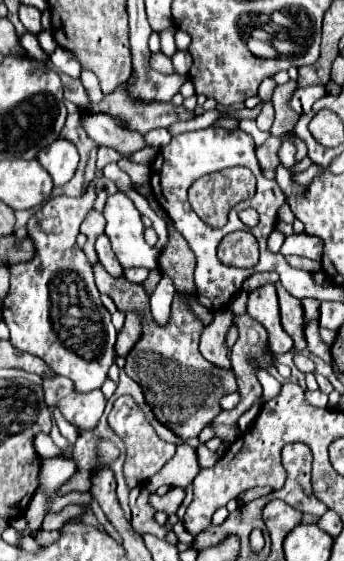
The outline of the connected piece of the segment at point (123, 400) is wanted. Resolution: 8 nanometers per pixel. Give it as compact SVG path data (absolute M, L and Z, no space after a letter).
M120 396L116 398L110 414L108 414L108 424L110 428L124 440L126 444L126 462L124 462L124 474L126 474L126 482L130 488L134 486L142 486L150 476L154 476L166 462L168 458L172 458L172 454L176 452L176 444L168 444L162 442L154 428L146 422L142 410L134 404L134 400L130 396Z

